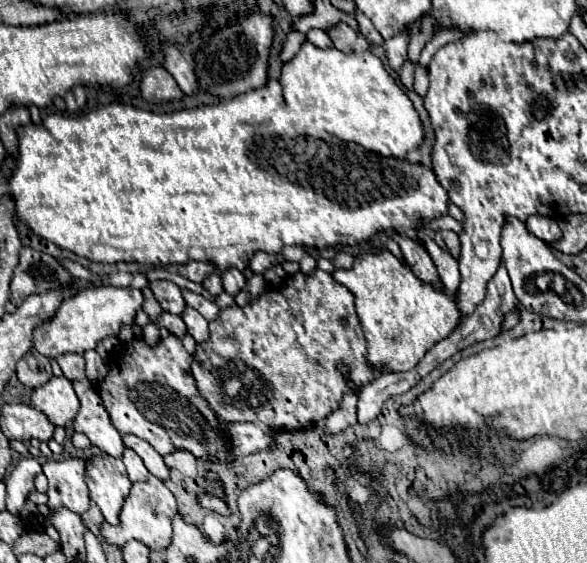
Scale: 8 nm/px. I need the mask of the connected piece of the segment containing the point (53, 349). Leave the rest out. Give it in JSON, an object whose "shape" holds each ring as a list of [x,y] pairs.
{"shape":[[[95,285],[91,289],[81,289],[73,297],[63,299],[55,315],[37,325],[33,331],[33,351],[45,357],[57,357],[63,353],[85,353],[87,349],[95,349],[97,341],[117,335],[123,323],[131,323],[135,311],[141,309],[141,303],[141,291],[131,287]]]}

